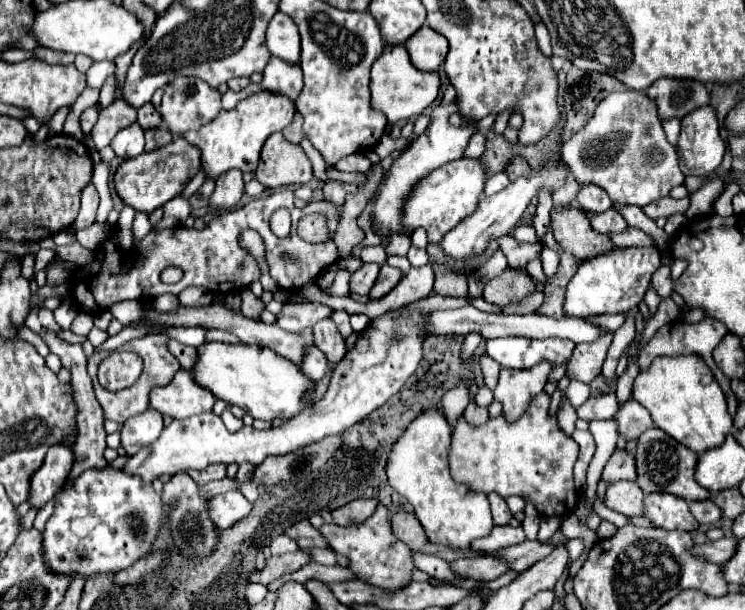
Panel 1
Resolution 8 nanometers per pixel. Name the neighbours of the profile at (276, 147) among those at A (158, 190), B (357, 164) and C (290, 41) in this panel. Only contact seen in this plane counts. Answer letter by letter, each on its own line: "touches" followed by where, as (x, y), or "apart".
A: apart
B: apart
C: apart

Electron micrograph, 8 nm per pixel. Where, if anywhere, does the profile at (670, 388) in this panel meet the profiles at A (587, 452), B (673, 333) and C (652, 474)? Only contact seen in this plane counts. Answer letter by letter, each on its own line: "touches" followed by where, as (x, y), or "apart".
A: apart
B: touches (684, 355)
C: touches (675, 440)

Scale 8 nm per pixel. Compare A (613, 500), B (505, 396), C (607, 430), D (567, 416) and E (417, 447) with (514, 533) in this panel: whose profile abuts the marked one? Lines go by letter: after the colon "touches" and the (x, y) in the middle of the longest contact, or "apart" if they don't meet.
A: apart
B: apart
C: apart
D: apart
E: touches (482, 537)

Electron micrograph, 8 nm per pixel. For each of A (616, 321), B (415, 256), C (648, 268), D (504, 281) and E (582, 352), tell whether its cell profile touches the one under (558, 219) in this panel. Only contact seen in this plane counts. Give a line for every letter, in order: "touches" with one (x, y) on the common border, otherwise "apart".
A: apart
B: apart
C: touches (598, 255)
D: apart
E: apart

